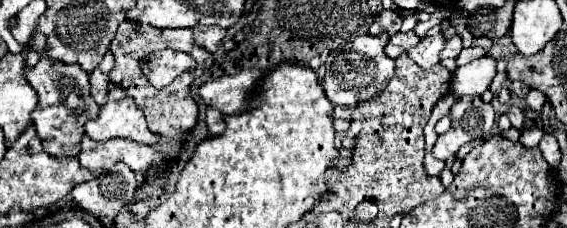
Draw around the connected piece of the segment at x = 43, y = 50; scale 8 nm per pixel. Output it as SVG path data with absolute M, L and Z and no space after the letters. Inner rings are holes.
M36 33L35 37L29 39L23 55L27 55L29 51L37 51L41 57L35 67L25 67L25 77L39 95L39 103L31 113L31 121L37 127L37 135L41 137L47 153L55 157L73 157L79 153L79 145L75 143L79 143L85 135L83 125L87 121L87 113L89 119L99 113L99 105L95 105L89 93L89 75L79 65L67 65L57 59L49 59L46 38L42 33Z

